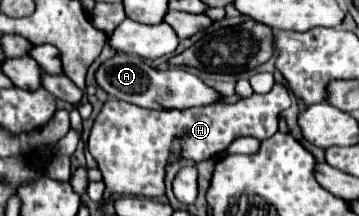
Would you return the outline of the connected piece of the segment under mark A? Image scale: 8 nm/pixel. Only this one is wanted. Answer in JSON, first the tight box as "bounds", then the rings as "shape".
{"bounds":[95,54,219,110],"shape":[[[117,54],[105,60],[95,72],[95,82],[109,96],[135,104],[139,108],[151,108],[151,110],[171,110],[171,108],[183,110],[183,108],[193,108],[193,106],[215,104],[219,100],[219,94],[213,88],[205,86],[195,74],[183,68],[161,72],[161,70],[151,68],[143,58],[133,56],[133,54]]]}

